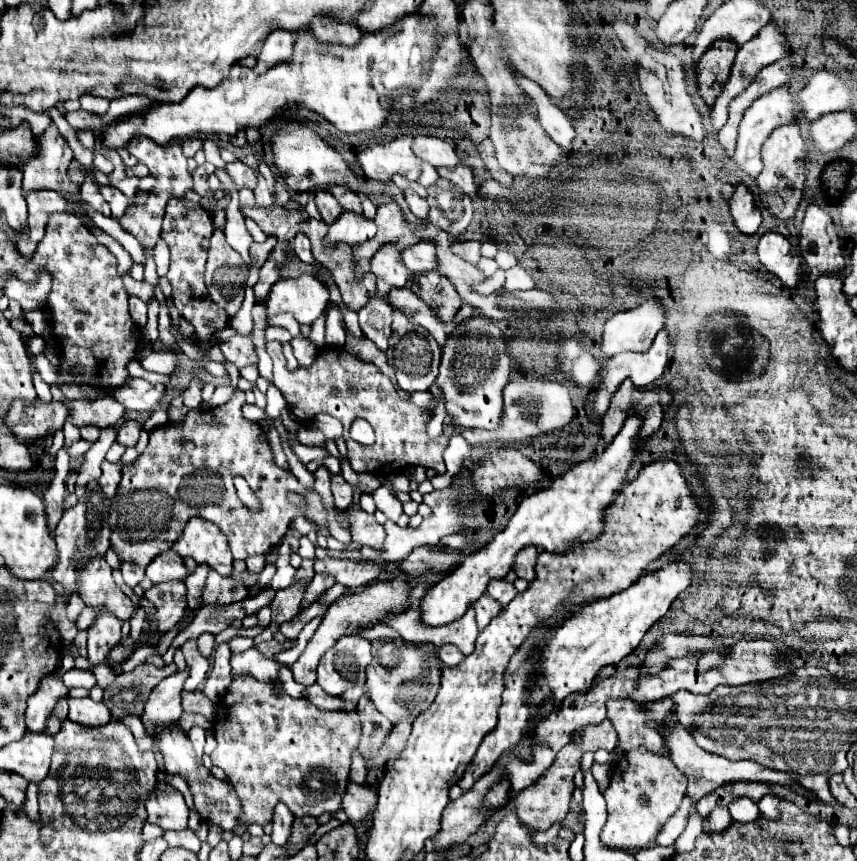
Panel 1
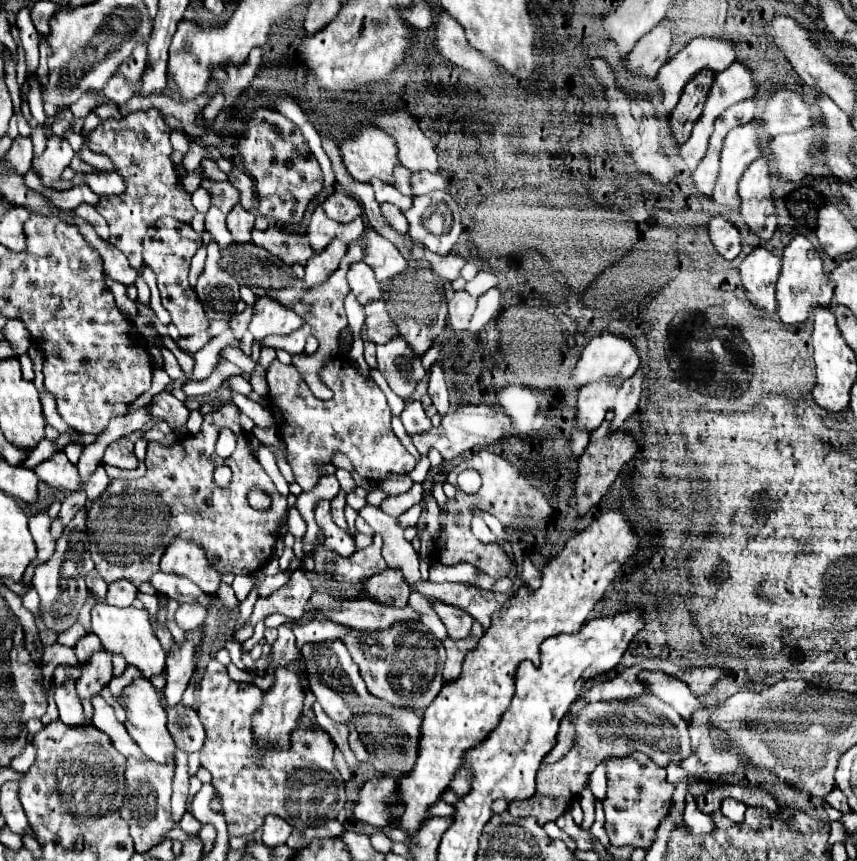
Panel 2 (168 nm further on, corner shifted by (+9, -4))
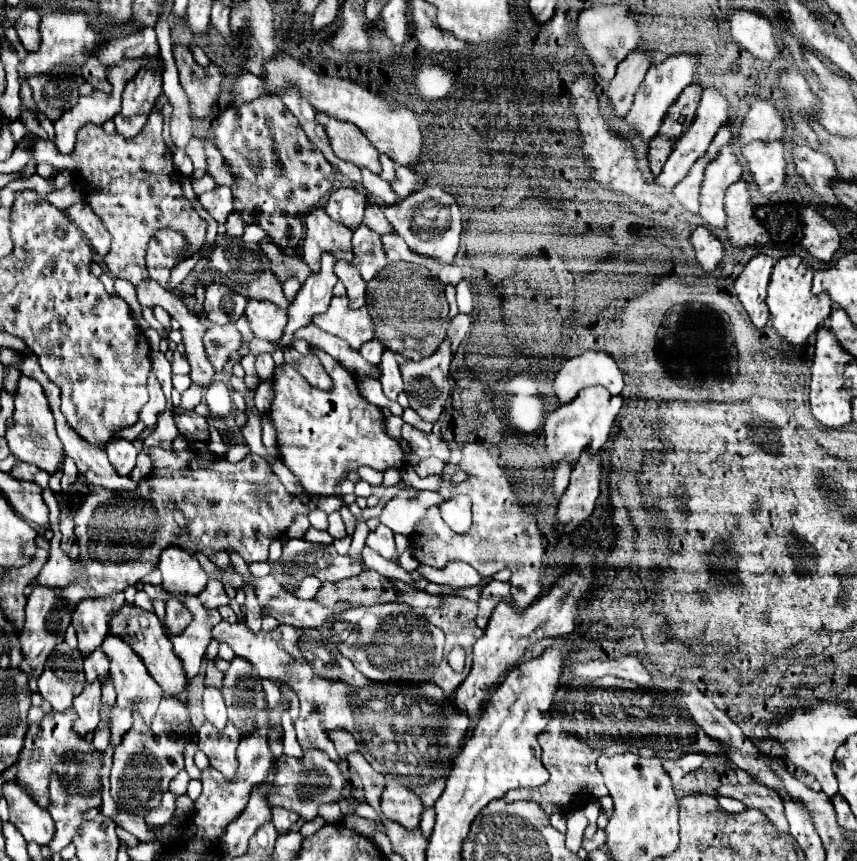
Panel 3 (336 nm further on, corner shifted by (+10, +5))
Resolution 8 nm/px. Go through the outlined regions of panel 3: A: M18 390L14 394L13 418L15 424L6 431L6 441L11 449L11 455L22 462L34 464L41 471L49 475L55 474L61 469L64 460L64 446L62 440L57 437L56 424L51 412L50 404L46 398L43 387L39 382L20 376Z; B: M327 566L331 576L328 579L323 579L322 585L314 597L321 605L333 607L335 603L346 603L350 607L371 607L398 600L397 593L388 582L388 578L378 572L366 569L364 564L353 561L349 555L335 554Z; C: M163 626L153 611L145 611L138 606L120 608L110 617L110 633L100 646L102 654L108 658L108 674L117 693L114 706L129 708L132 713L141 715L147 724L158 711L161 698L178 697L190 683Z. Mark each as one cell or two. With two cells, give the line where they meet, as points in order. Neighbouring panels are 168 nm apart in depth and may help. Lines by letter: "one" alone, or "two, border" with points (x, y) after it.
A: one
B: two, border (365, 569), (347, 578), (334, 581), (327, 579)
C: two, border (110, 633), (118, 635), (132, 648), (164, 695)

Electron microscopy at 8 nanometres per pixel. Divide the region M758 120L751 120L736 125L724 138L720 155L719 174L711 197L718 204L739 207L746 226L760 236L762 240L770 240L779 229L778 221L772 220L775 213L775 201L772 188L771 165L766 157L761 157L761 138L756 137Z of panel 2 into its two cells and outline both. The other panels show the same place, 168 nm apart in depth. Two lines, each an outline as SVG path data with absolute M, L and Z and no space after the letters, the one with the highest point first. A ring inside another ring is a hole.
M758 120L736 125L724 138L720 155L719 174L711 197L718 204L739 207L738 183L752 161L762 155L761 138L756 137Z
M760 156L748 165L738 183L739 209L746 226L765 241L779 229L778 221L772 220L775 213L772 178L768 159Z

